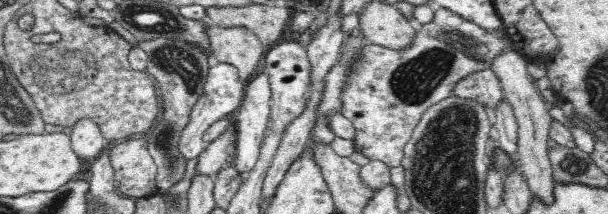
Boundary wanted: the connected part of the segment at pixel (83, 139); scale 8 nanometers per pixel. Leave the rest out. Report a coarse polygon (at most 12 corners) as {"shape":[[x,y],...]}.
{"shape":[[75,123],[73,152],[89,168],[106,148],[99,125]]}

